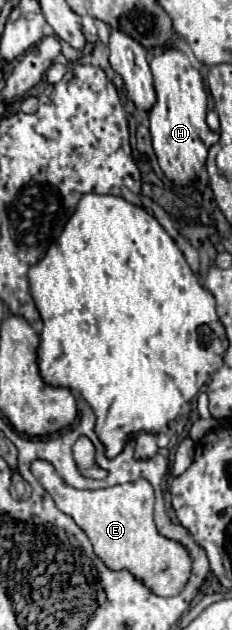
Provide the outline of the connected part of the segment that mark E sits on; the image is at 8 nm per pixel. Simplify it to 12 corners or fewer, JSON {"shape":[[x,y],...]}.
{"shape":[[44,459],[32,475],[108,569],[178,595],[188,551],[158,535],[146,479],[74,489]]}

